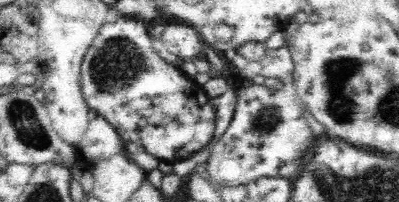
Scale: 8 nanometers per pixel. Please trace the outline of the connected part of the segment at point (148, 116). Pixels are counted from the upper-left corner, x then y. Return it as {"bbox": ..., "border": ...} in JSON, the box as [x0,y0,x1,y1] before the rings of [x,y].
{"bbox":[80,16,218,170],"border":[[[111,16],[95,35],[94,41],[87,47],[82,65],[80,65],[80,91],[90,111],[106,119],[124,143],[152,168],[163,167],[167,170],[181,170],[199,167],[205,170],[209,155],[214,152],[218,116],[211,103],[208,107],[196,107],[190,103],[192,87],[184,79],[177,60],[168,56],[158,45],[142,22],[126,17]]]}

